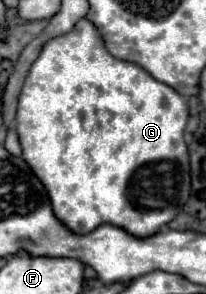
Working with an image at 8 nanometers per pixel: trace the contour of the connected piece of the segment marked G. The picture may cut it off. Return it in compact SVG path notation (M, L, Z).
M86 18L76 22L72 32L56 36L42 46L40 56L32 62L28 76L24 80L22 92L18 96L16 122L18 122L18 138L22 144L24 160L28 162L28 166L34 170L34 174L44 184L44 188L50 196L54 214L76 234L88 234L94 228L98 228L100 224L114 224L114 226L128 230L134 236L146 238L146 236L152 236L154 232L158 232L160 228L164 228L180 212L180 208L186 204L186 198L190 196L190 166L188 166L188 150L186 150L186 142L184 142L184 128L188 122L188 104L174 88L168 88L166 84L154 80L146 70L138 68L136 64L118 60L112 54L106 54L106 44L102 42L98 28Z

